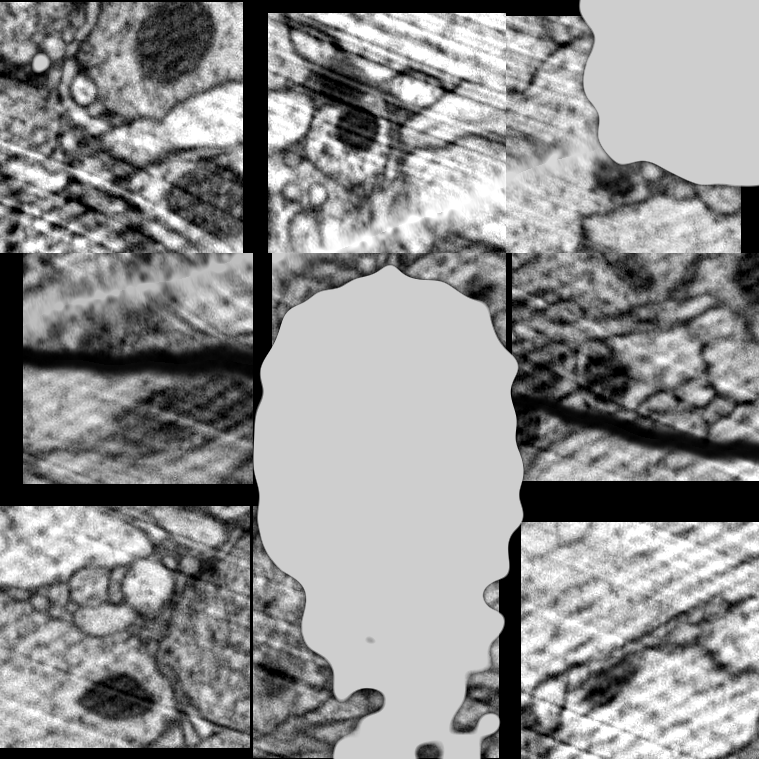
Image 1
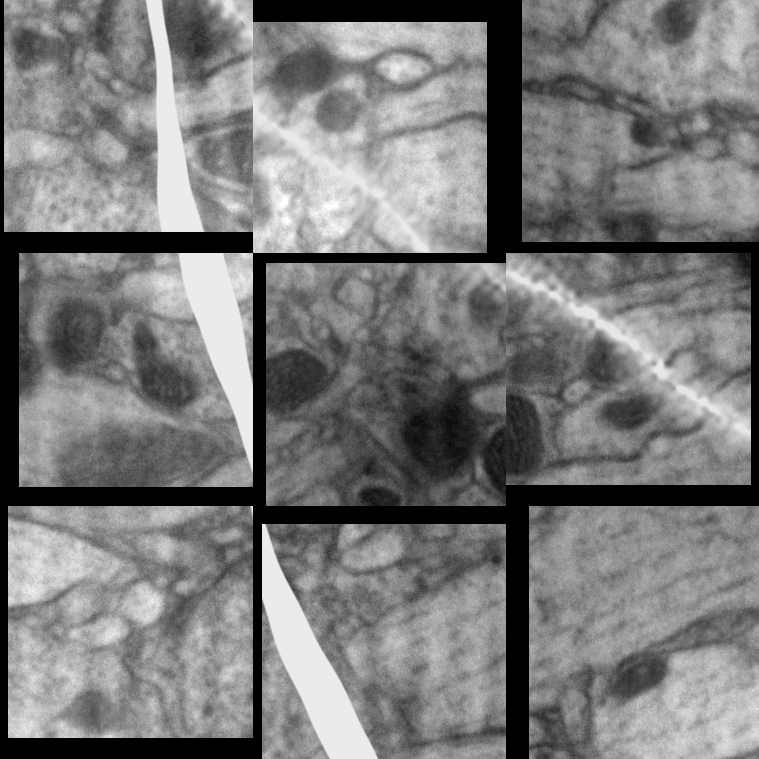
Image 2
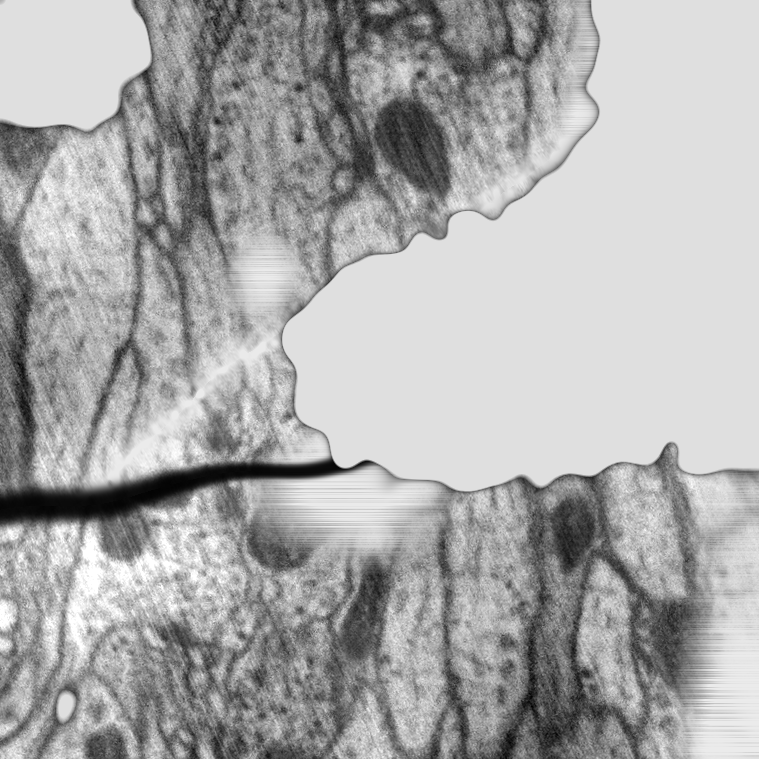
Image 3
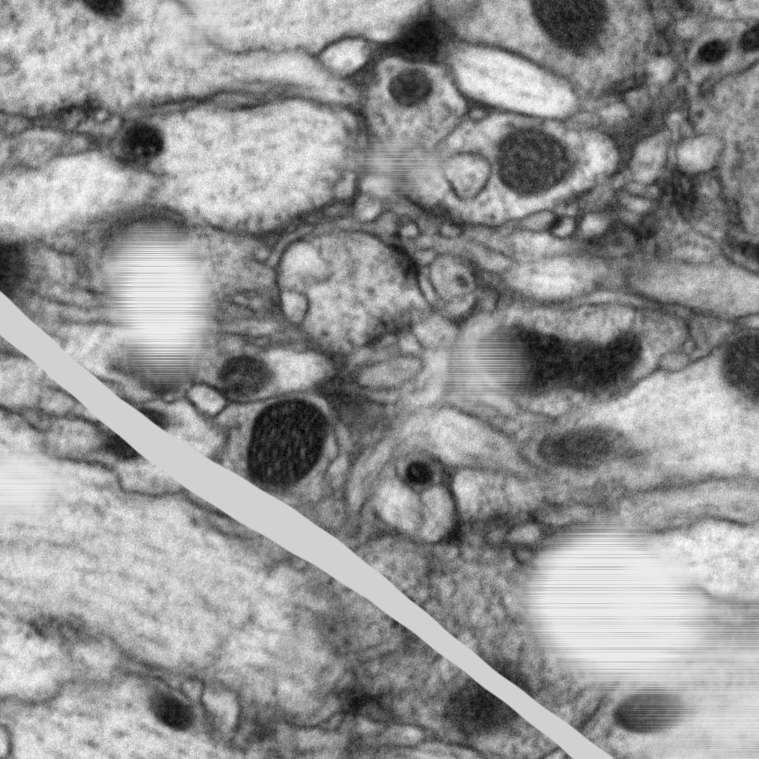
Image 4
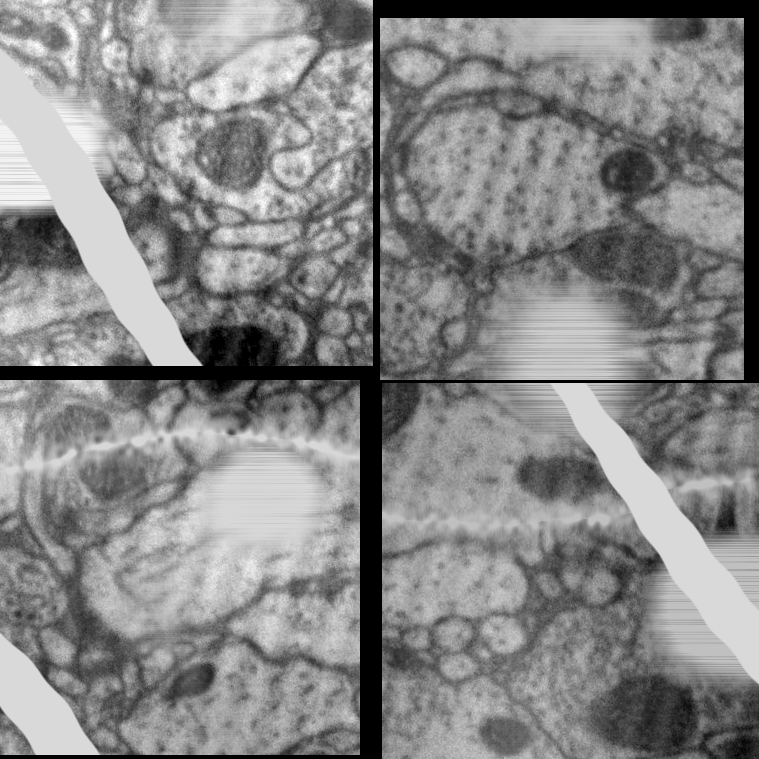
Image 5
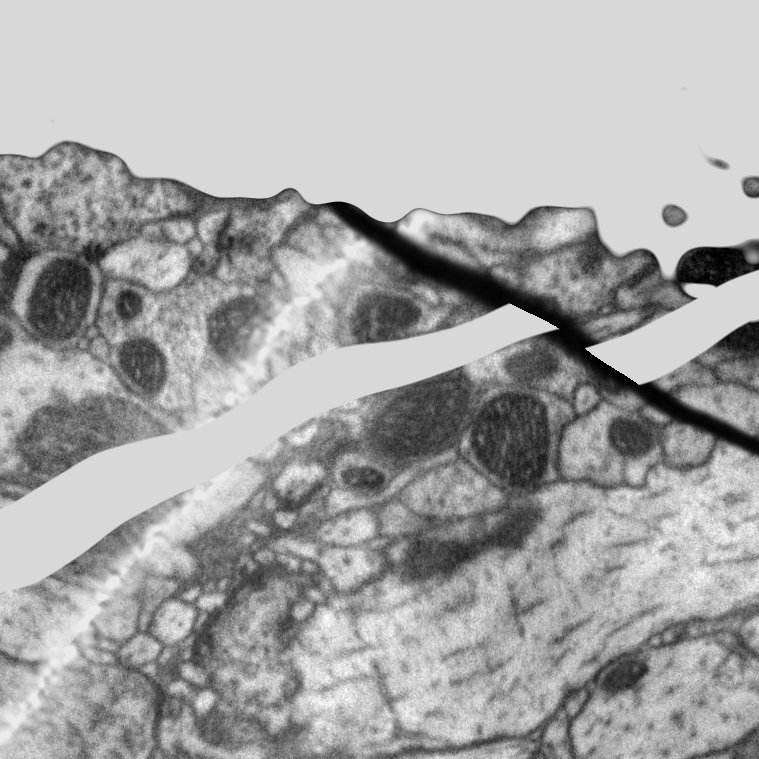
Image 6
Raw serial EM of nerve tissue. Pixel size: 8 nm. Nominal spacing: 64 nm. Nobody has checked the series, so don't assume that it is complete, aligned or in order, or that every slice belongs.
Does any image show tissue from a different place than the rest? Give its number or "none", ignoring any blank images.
3

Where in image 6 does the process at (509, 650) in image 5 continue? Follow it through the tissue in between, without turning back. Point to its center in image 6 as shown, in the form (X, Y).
(174, 622)

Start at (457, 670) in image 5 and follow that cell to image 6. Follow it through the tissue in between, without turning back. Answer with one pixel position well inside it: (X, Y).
(144, 648)

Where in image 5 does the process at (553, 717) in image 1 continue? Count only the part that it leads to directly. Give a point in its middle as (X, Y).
(153, 668)

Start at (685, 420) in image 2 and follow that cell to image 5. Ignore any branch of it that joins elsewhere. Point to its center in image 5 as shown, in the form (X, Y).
(293, 412)

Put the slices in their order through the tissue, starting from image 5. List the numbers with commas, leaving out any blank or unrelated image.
5, 4, 1, 2, 6

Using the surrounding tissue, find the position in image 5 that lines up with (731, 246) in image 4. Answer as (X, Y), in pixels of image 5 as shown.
(0, 265)

